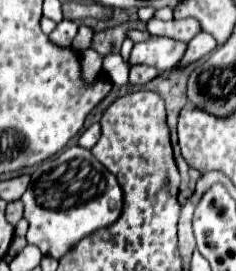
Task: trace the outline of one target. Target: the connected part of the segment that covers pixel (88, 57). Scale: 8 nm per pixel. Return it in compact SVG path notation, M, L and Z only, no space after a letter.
M87 49L81 55L81 63L83 63L81 79L85 79L87 83L93 83L95 75L101 71L101 55L97 51L93 51L93 49Z

